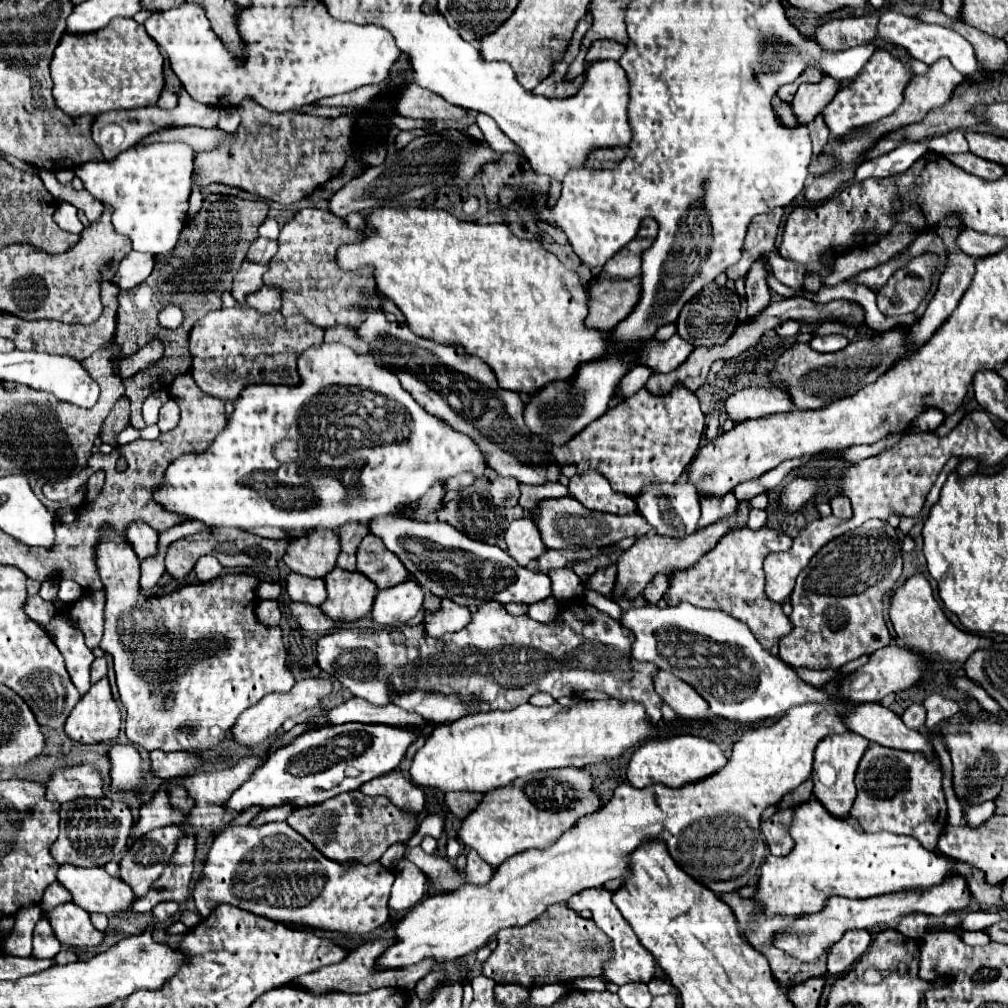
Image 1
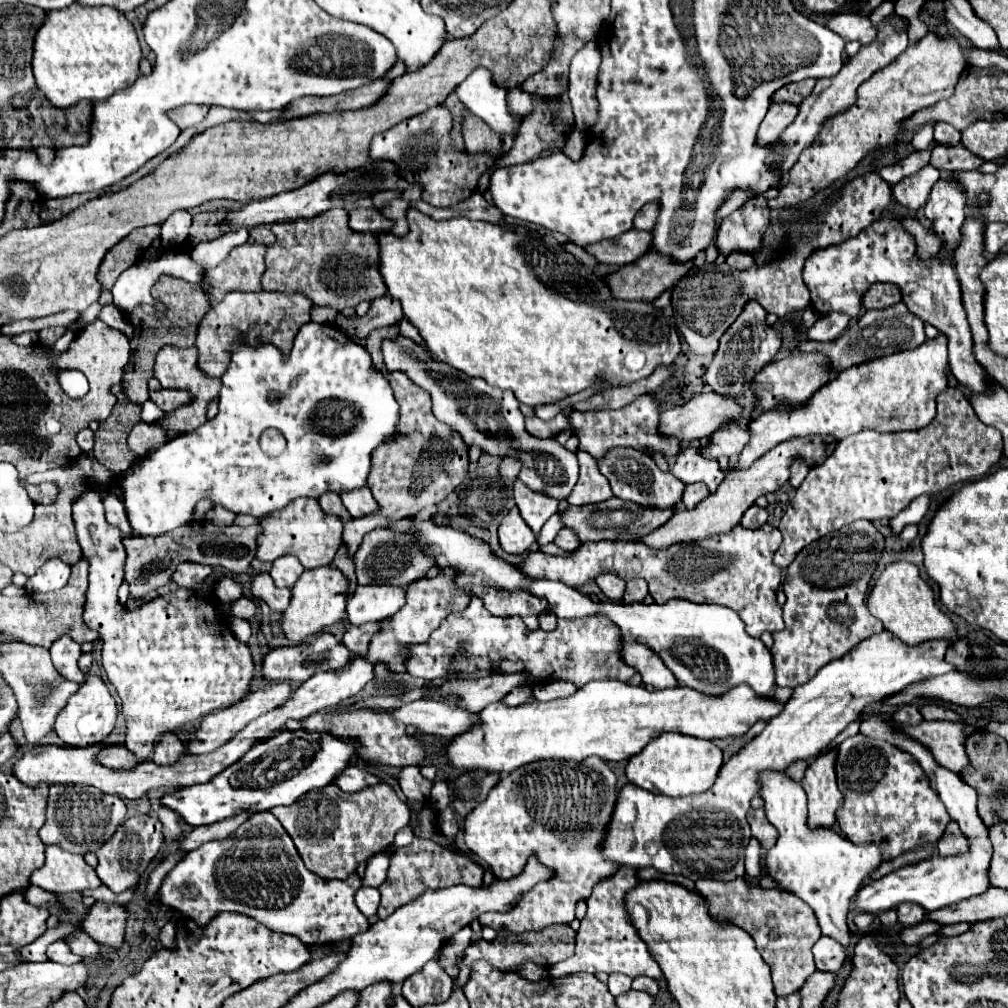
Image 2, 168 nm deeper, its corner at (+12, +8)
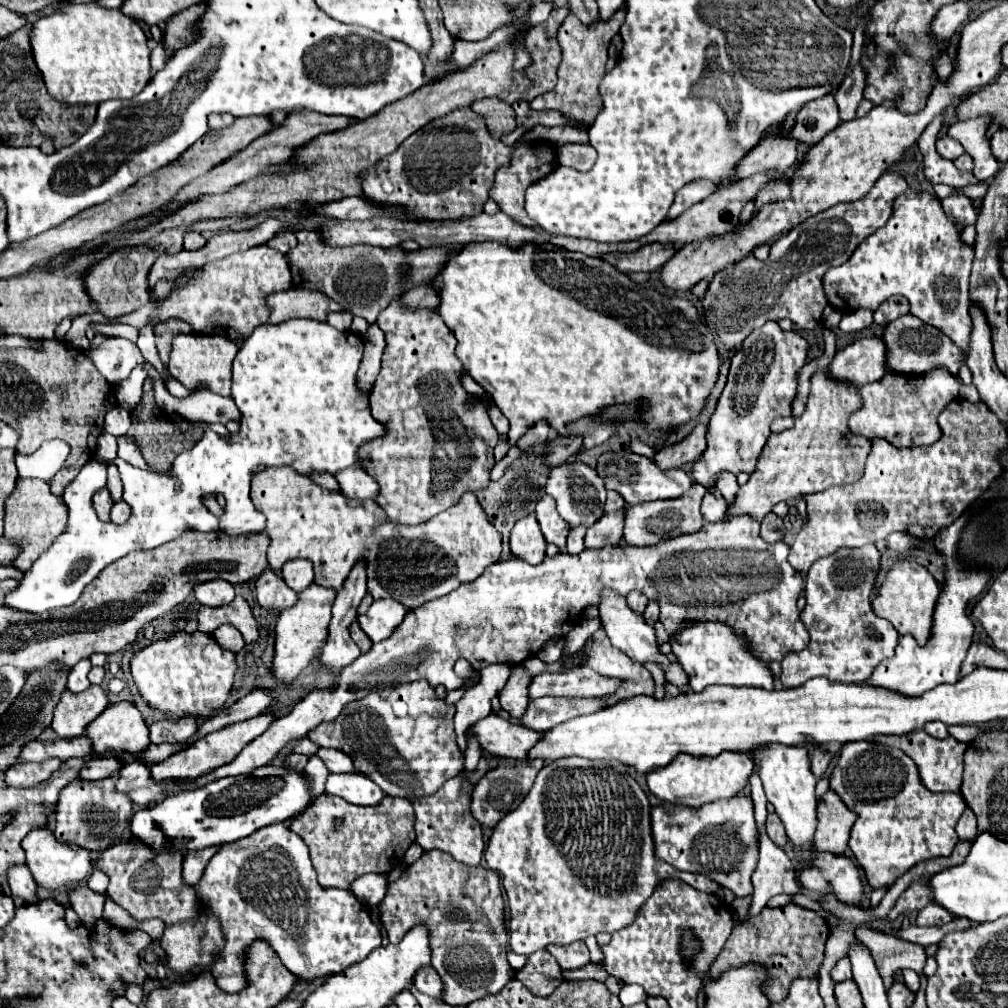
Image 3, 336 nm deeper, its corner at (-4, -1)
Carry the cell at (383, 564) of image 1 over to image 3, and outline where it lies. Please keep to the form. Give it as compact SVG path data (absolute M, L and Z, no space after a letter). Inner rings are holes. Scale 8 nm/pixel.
M270 468L262 470L252 478L252 502L258 512L266 516L266 532L270 536L268 562L272 570L280 570L288 560L304 557L314 564L314 582L320 586L340 588L348 572L362 558L368 560L368 588L374 598L394 598L408 608L440 598L464 582L478 578L486 566L500 558L502 536L488 522L476 496L466 492L458 504L434 516L432 520L418 526L390 524L382 508L374 500L348 500L340 492L330 492L314 484L312 480L296 474L292 468Z

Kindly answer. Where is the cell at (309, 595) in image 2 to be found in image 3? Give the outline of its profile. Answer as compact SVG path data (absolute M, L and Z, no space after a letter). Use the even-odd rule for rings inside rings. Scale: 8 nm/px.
M318 584L308 586L302 594L298 594L296 606L280 612L276 624L276 656L272 664L272 672L278 680L292 682L312 658L320 656L320 648L324 646L324 638L328 636L328 624L332 620L332 600L336 598L334 588L324 588Z

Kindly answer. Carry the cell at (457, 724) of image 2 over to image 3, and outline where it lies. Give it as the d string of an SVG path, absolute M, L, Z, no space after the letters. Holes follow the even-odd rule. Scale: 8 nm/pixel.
M490 714L472 724L470 734L480 742L484 752L516 760L522 760L542 738L540 732L532 732L530 728L524 728L516 722L508 722L498 714Z

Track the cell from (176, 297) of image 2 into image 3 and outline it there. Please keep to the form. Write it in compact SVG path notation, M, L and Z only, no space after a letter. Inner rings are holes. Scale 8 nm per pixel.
M180 318L166 320L156 326L156 346L158 346L158 356L164 364L168 364L168 354L170 354L170 344L176 338L176 334L196 334L190 324L186 324Z

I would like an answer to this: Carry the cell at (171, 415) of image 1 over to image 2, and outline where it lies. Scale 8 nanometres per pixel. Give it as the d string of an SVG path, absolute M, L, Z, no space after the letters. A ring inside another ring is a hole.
M160 389L160 391L152 391L150 399L162 407L164 411L174 411L182 405L188 405L194 397L190 391L178 391L178 389Z

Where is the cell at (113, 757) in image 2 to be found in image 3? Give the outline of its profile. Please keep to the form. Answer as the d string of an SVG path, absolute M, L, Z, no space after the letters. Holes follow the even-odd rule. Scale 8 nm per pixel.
M100 756L96 760L90 760L82 770L80 778L82 780L104 780L104 778L116 778L120 774L120 768L124 762L116 756Z

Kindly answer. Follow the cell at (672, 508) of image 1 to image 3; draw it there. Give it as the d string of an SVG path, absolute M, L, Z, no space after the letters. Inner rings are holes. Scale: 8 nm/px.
M632 450L620 452L604 452L598 458L596 466L598 476L606 482L608 490L616 490L628 506L648 502L648 500L674 500L680 498L688 488L692 488L692 480L684 470L660 470L654 460L634 454Z

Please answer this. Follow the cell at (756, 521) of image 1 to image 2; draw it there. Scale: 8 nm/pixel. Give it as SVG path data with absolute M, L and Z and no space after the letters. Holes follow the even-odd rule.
M752 505L752 507L744 513L740 525L742 525L742 527L748 527L748 529L760 529L760 527L766 523L766 519L768 519L768 511L762 509L762 507L758 507L758 505Z

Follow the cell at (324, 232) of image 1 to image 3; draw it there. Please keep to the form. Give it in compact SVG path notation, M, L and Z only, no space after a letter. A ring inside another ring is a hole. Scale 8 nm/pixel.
M298 230L296 232L298 246L286 254L292 282L296 288L306 290L320 290L324 284L324 294L340 304L342 310L350 312L352 316L362 316L368 324L374 324L378 314L388 308L400 292L426 282L436 274L444 264L448 250L458 246L446 248L420 248L416 252L404 252L404 248L376 248L376 246L350 246L350 248L330 248L322 244L322 232L318 230ZM408 268L406 274L402 270Z

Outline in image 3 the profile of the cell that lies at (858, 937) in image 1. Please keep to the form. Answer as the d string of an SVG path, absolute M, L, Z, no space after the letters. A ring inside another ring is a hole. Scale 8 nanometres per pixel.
M840 958L832 970L832 980L842 982L842 980L850 980L850 978L852 978L852 970L848 964L848 958Z

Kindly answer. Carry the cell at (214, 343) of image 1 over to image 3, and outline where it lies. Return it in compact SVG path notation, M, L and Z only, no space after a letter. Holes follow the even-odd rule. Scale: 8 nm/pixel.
M284 290L274 292L266 300L268 308L272 308L272 324L286 322L292 318L312 318L324 322L330 312L340 312L340 306L314 290Z

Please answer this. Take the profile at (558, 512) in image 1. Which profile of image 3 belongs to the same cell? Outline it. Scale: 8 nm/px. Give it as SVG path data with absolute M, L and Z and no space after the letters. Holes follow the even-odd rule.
M694 484L690 488L690 494L684 494L676 500L656 500L656 502L644 502L626 508L624 514L624 546L652 546L666 538L676 538L680 534L698 532L704 524L700 514L700 502L706 488L702 484Z

